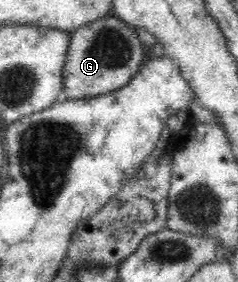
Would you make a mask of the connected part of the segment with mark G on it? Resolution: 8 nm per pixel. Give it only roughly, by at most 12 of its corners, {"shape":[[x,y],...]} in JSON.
{"shape":[[105,16],[70,32],[64,100],[119,90],[148,49]]}

